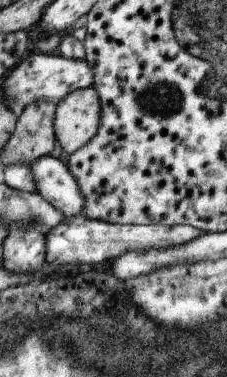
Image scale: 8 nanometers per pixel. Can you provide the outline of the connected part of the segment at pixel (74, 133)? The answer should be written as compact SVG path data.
M93 87L74 90L56 106L54 133L60 148L71 154L95 136L100 121L101 103Z

